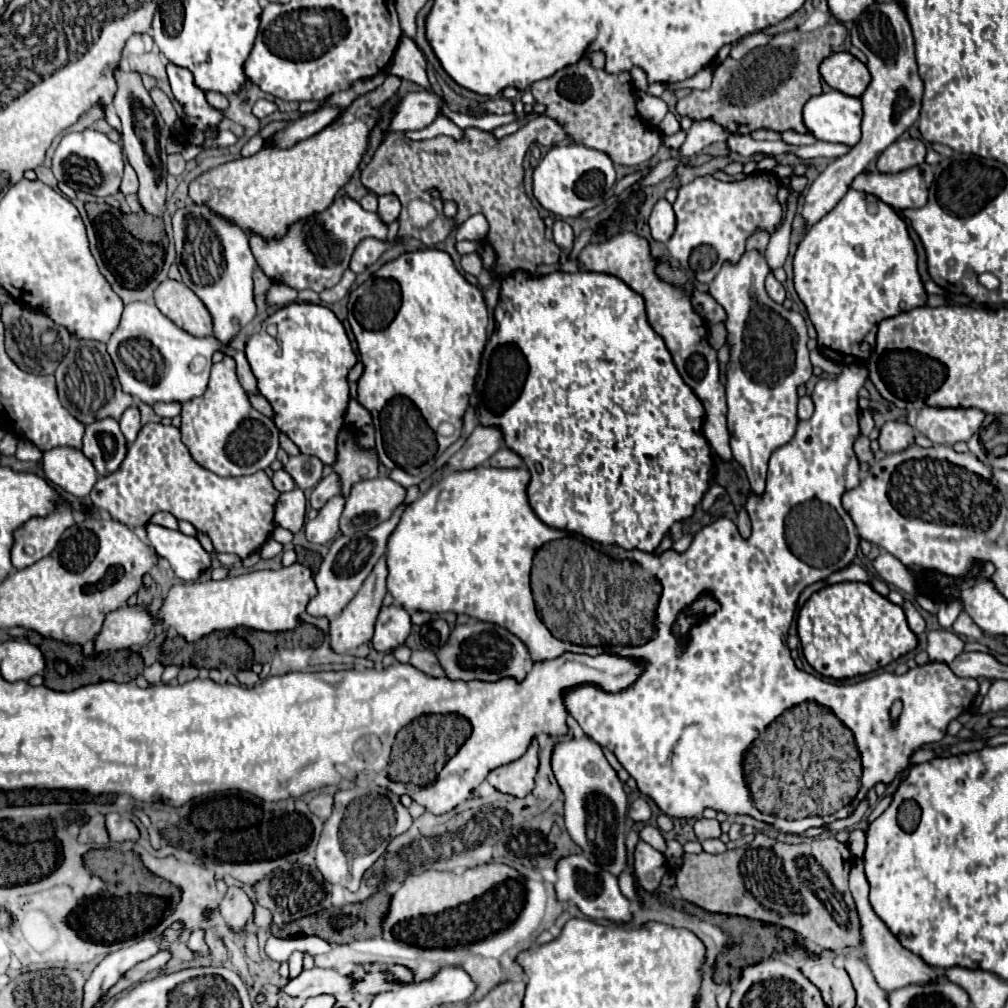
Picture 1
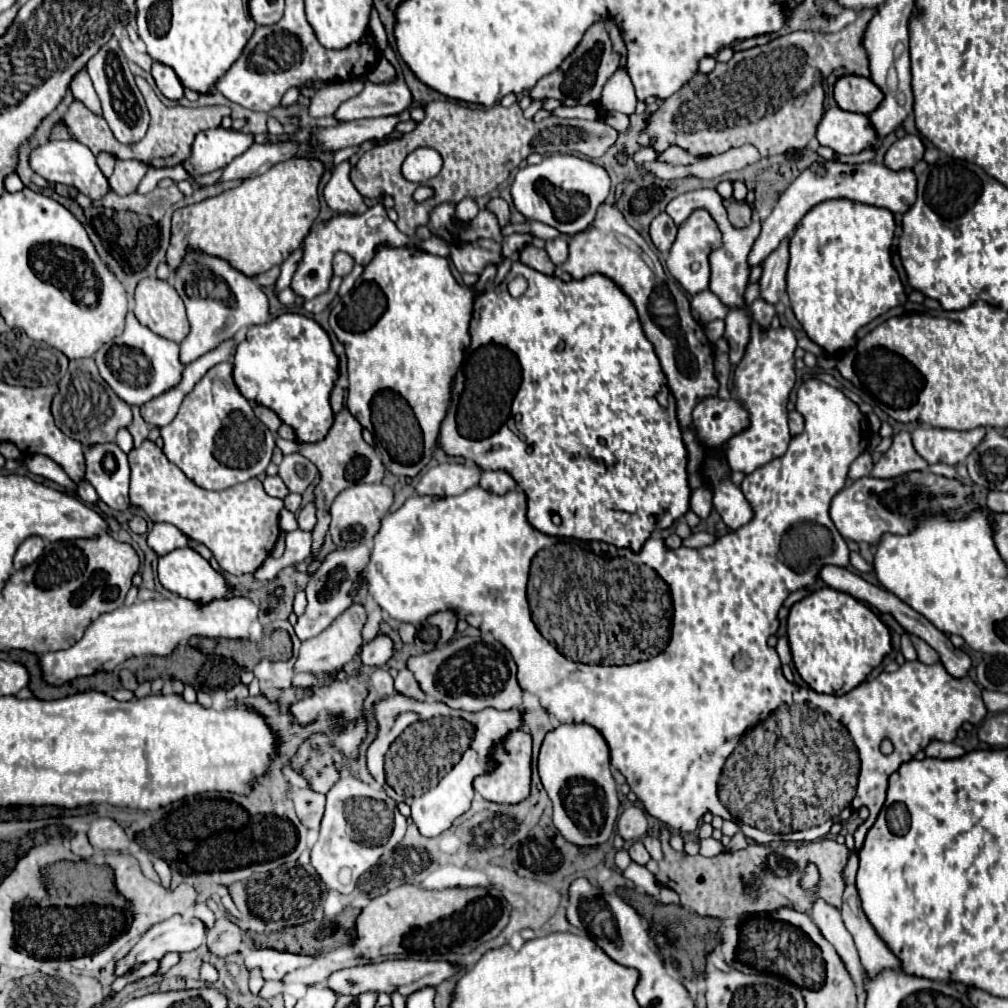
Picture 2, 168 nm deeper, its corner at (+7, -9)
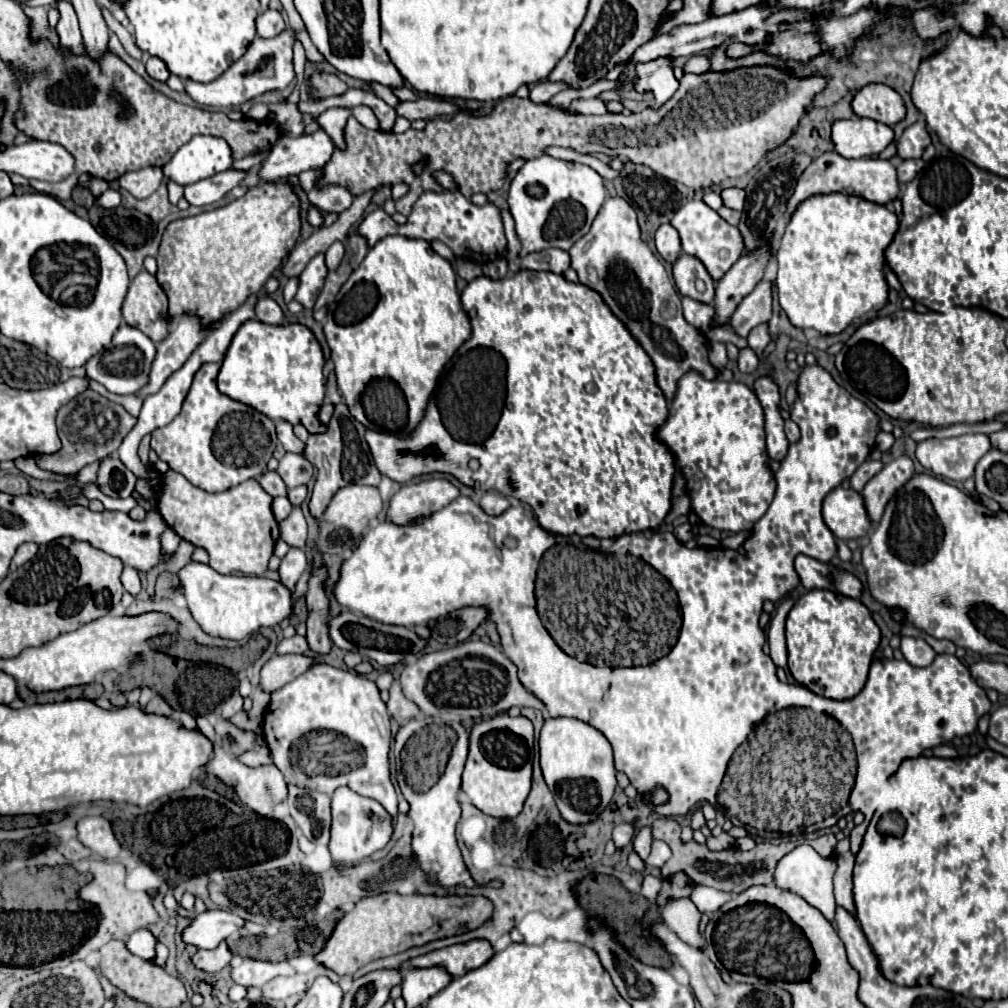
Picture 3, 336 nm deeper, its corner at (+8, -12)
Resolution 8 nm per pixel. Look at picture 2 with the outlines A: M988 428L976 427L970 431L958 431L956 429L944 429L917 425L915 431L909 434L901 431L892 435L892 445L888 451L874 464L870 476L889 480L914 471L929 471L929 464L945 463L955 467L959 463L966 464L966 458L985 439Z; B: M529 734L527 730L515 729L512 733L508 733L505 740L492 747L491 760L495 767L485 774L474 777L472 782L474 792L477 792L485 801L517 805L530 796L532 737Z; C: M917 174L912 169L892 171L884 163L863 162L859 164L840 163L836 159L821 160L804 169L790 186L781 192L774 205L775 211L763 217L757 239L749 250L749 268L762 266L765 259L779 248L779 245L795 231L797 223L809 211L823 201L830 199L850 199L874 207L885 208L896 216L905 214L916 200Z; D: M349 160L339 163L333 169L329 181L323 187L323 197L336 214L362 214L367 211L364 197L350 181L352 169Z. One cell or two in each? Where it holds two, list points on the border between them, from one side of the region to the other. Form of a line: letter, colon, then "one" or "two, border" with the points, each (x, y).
A: two, border (911, 434), (912, 447), (928, 464)
B: one
C: one
D: one

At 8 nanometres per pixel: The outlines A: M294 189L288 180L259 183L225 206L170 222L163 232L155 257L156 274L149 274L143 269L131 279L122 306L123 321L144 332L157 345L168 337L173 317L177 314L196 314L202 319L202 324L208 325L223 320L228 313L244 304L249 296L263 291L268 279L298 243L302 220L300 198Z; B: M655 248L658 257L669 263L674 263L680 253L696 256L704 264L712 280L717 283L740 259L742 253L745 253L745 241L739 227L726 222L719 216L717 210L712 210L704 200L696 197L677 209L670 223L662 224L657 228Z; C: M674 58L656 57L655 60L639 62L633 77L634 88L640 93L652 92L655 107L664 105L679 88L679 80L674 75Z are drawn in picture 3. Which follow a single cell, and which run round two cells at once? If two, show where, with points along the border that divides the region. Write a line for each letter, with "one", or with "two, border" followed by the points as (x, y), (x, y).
A: two, border (155, 275), (154, 277), (167, 297), (167, 311), (173, 316)
B: two, border (668, 223), (675, 229), (683, 252)
C: one

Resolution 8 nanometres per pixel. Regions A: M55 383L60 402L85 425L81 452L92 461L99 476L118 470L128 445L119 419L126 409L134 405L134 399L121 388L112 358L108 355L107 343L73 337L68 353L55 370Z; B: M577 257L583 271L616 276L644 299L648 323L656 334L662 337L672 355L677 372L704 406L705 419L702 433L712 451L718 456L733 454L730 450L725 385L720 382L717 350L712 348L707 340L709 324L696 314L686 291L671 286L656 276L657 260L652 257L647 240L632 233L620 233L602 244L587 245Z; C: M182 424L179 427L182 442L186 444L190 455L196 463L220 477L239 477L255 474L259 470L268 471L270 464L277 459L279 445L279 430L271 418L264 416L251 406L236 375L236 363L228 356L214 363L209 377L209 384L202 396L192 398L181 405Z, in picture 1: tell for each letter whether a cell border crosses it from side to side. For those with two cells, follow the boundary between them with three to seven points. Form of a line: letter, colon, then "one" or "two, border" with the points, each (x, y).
A: two, border (118, 421), (109, 416), (95, 419), (85, 425)
B: one
C: one

